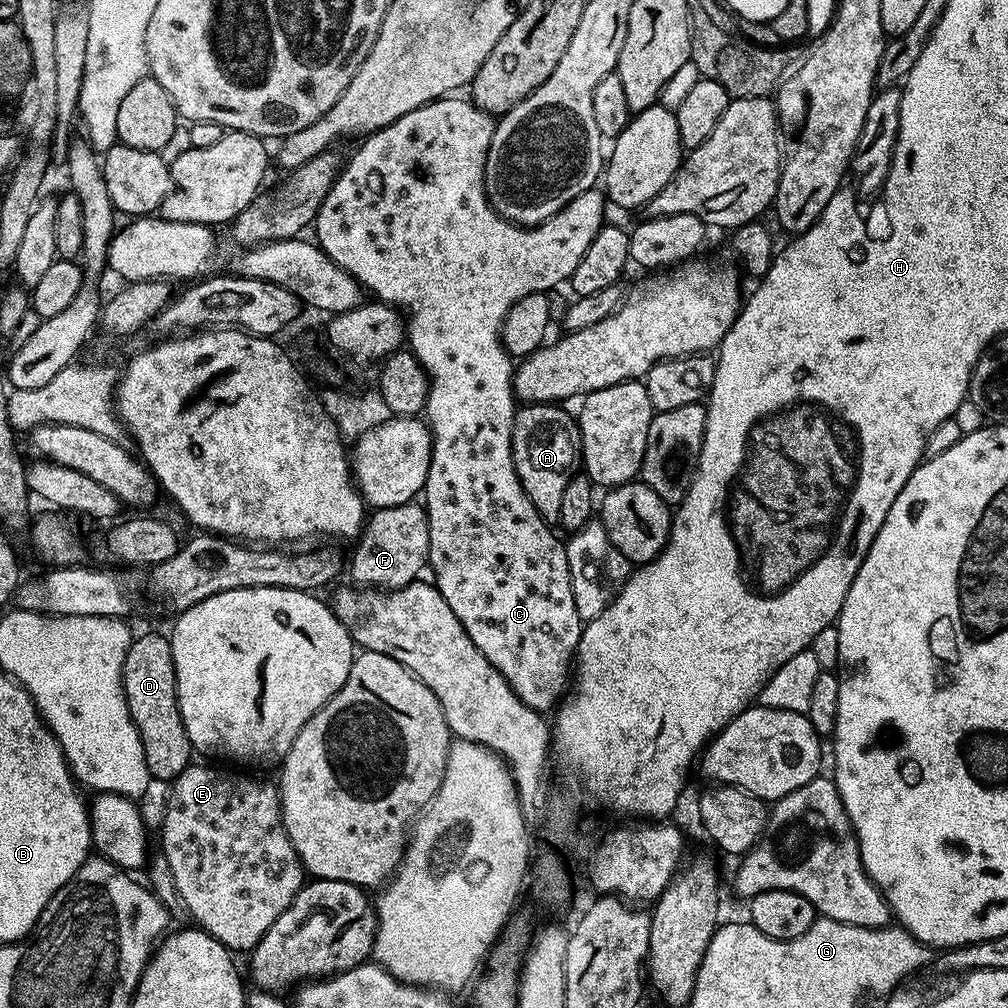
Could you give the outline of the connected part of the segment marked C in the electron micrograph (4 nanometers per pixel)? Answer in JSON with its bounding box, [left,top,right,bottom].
[314,98,606,713]

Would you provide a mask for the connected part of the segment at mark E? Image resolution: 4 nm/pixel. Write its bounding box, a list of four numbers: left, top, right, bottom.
[159,762,306,953]

